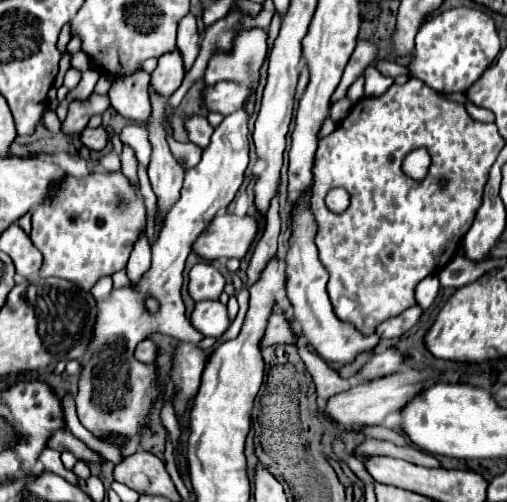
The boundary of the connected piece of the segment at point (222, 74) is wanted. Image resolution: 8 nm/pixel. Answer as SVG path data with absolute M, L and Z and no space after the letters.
M248 28L238 30L232 40L230 52L214 52L208 60L204 82L216 84L220 80L232 80L246 88L250 100L260 80L260 68L268 56L268 30Z

